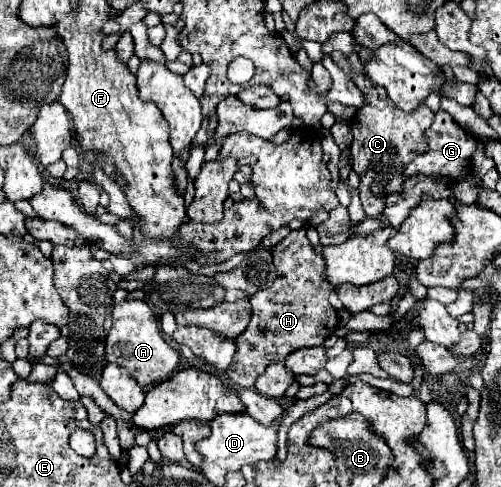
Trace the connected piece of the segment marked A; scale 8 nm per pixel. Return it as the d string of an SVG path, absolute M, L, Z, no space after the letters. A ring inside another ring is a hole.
M124 300L112 310L114 326L106 338L106 360L126 368L140 386L158 384L174 374L180 354L164 340L158 314L144 300Z

